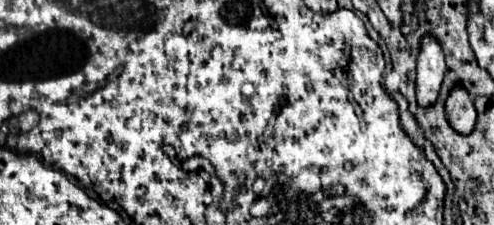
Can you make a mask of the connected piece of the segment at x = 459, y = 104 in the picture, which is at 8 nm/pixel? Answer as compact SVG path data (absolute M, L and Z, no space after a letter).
M455 87L445 101L445 115L449 125L459 131L461 135L469 135L477 123L477 111L473 99L463 87Z

